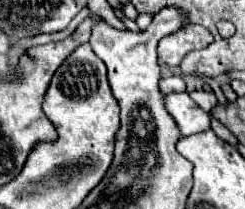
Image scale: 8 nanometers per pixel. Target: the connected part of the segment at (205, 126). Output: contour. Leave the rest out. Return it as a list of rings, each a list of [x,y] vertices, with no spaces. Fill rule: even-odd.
[[[187,92],[183,94],[167,94],[165,96],[165,106],[171,112],[171,116],[175,118],[179,130],[183,136],[191,136],[191,134],[199,134],[211,128],[211,114],[201,110]]]

